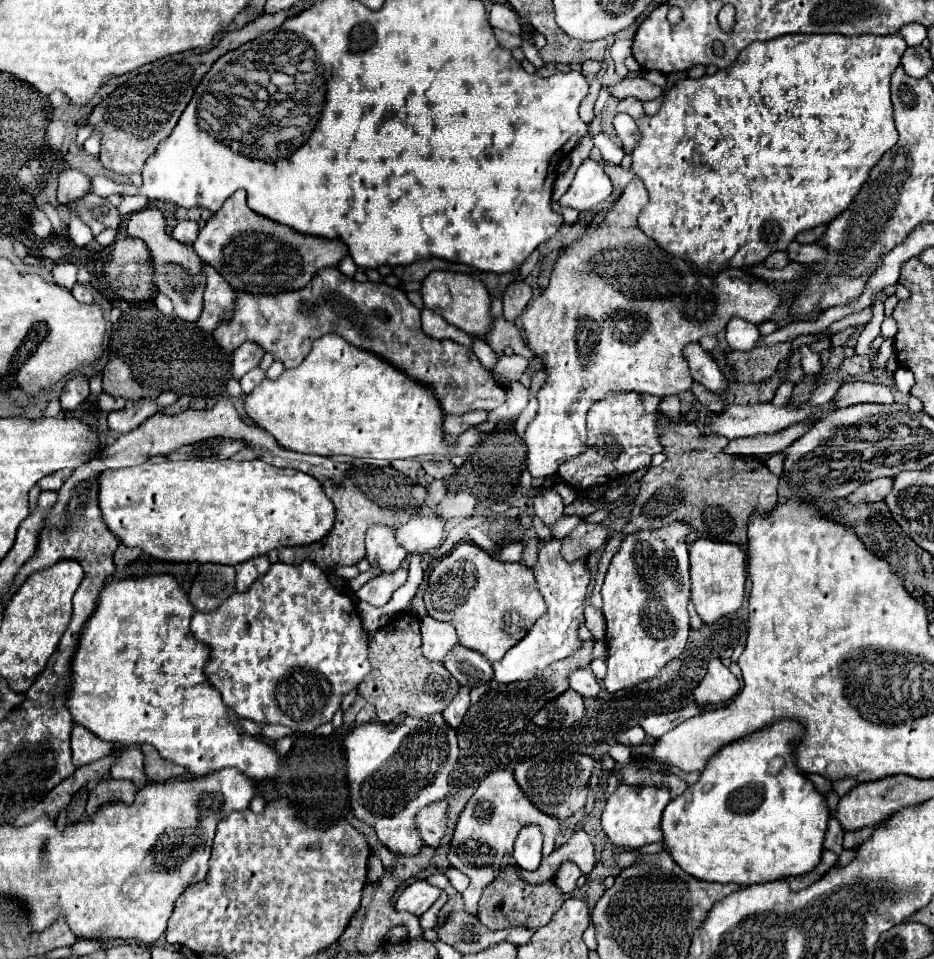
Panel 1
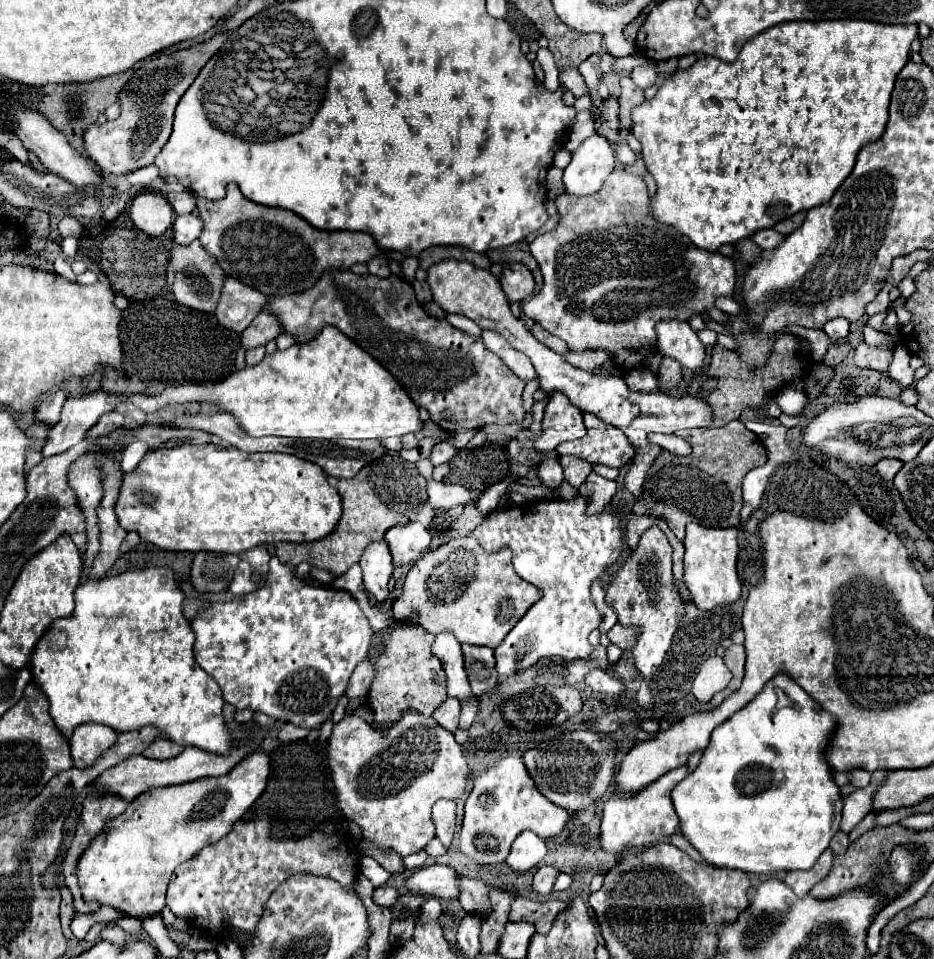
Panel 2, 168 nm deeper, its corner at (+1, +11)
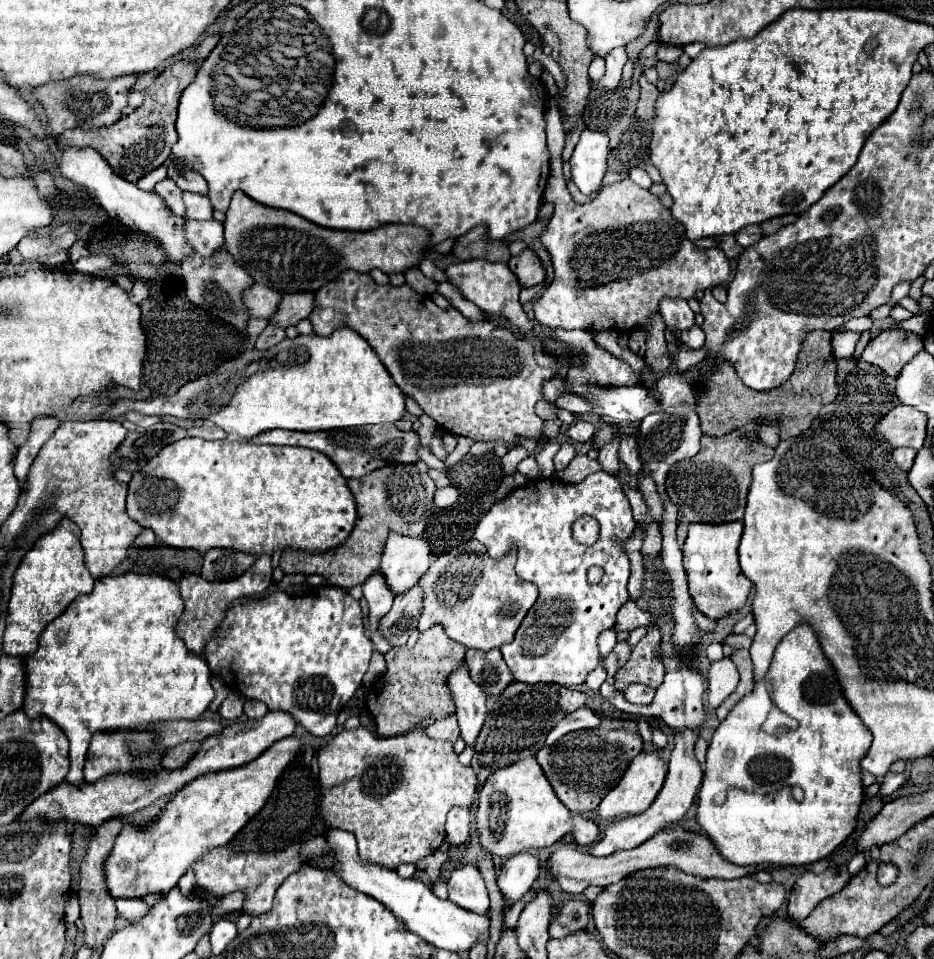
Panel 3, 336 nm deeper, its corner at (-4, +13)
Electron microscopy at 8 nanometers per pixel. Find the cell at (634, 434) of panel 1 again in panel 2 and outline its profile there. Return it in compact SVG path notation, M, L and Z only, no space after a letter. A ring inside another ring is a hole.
M585 413L585 427L587 435L583 439L563 443L555 451L579 457L591 465L609 465L615 469L625 467L635 457L635 447L621 429L607 425L591 413Z

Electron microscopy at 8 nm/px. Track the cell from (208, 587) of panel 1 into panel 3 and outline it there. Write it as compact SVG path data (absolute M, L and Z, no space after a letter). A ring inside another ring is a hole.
M210 549L204 555L202 577L206 581L230 581L240 577L248 567L252 567L254 561L256 555L228 549Z

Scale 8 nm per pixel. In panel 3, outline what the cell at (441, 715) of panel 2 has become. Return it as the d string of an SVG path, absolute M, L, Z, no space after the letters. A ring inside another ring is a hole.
M450 715L450 717L444 717L444 719L438 719L436 723L432 723L430 727L424 729L426 735L434 737L434 739L440 739L440 741L450 741L450 743L456 743L458 739L458 723L456 723L456 717Z

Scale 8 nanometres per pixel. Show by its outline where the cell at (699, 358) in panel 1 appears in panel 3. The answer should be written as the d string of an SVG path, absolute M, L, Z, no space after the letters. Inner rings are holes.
M660 299L660 307L658 307L660 315L664 317L666 327L672 333L678 333L678 329L688 329L694 325L694 311L688 307L688 303L684 299Z

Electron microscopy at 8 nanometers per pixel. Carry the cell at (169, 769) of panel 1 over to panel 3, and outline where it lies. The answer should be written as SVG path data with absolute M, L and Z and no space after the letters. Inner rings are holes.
M186 743L186 745L178 745L166 751L164 755L164 765L168 769L182 769L186 767L186 763L192 759L192 755L196 755L196 751L200 749L200 743Z

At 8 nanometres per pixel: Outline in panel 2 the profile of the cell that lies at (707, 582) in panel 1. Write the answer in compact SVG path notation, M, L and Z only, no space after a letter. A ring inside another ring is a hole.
M695 523L687 525L687 535L683 540L684 583L691 593L691 601L703 611L723 603L733 603L741 597L741 581L735 567L739 555L738 532L736 527L703 527Z

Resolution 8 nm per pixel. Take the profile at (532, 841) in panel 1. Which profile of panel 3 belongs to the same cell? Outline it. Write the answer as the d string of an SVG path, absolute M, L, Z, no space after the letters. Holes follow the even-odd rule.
M518 853L512 855L500 869L500 875L496 879L504 899L508 903L520 901L534 885L540 873L540 861L530 853Z

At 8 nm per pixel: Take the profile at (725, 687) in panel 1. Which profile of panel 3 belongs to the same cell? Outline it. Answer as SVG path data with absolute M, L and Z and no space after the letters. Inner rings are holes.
M722 659L722 661L716 661L710 665L708 681L710 681L708 703L710 703L710 707L718 709L722 705L722 701L736 689L740 675L738 675L736 665L730 659Z

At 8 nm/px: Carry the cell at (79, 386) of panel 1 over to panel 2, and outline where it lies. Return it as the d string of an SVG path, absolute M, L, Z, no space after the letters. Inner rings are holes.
M59 389L55 393L49 393L41 405L37 407L35 415L39 421L45 421L47 425L55 425L59 421L59 415L61 415L61 409L63 409L63 403L67 401L67 391L65 389Z

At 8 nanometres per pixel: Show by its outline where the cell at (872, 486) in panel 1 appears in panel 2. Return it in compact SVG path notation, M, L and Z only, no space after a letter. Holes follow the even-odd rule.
M881 459L879 463L875 463L875 473L879 477L883 477L885 481L891 481L901 467L903 467L903 463L899 463L897 459Z

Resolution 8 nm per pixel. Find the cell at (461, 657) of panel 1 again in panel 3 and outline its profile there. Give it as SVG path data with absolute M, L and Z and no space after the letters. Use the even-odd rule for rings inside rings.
M500 649L492 651L466 651L466 667L470 671L472 681L486 695L500 695L512 681L512 673L504 663Z

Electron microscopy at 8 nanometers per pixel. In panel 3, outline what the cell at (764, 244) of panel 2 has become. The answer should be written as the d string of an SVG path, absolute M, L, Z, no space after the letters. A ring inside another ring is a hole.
M748 225L748 227L740 229L734 237L736 237L736 243L740 243L742 247L748 247L750 243L756 243L762 237L762 231L758 225Z

